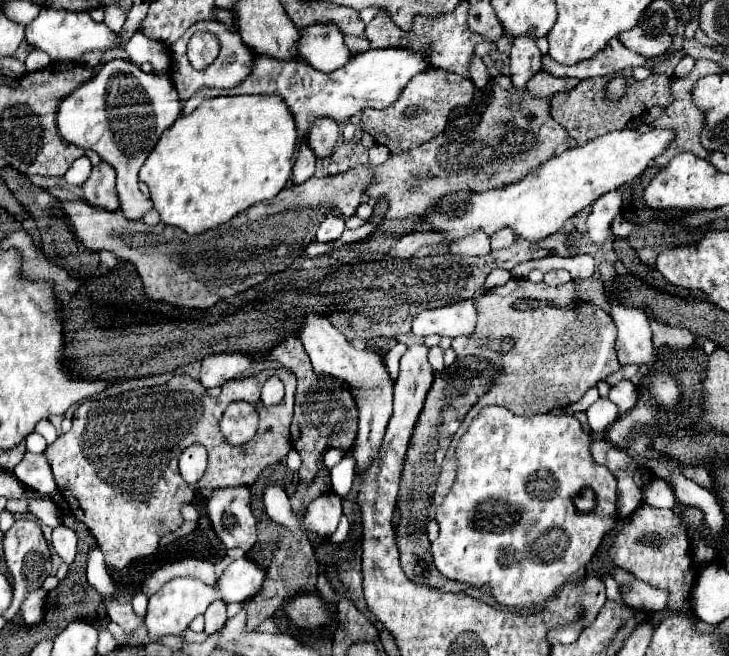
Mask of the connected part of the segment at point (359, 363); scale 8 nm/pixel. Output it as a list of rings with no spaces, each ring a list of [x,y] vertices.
[[[308,313],[306,323],[300,327],[298,333],[304,349],[310,355],[312,367],[316,373],[322,375],[332,375],[332,377],[342,377],[350,389],[354,399],[358,399],[358,435],[356,435],[356,443],[354,443],[354,451],[352,457],[356,461],[356,473],[360,475],[362,471],[366,471],[376,455],[378,449],[382,445],[382,437],[386,431],[386,425],[392,417],[392,379],[388,375],[388,369],[382,363],[382,357],[372,351],[372,349],[356,349],[348,343],[348,339],[322,315],[316,313]]]

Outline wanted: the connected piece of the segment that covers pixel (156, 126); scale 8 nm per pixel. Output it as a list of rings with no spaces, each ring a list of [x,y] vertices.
[[[112,59],[90,81],[62,101],[58,109],[58,129],[68,143],[92,149],[102,161],[116,169],[120,209],[126,219],[138,221],[152,209],[152,201],[138,189],[138,171],[160,135],[174,125],[180,113],[182,105],[170,75],[144,73],[130,61]]]

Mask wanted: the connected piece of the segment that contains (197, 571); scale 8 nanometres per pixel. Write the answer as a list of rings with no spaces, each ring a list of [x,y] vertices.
[[[182,559],[176,563],[170,563],[162,569],[158,569],[152,577],[148,577],[144,581],[144,591],[146,595],[154,595],[154,591],[158,587],[162,587],[166,581],[174,579],[174,577],[194,577],[206,583],[207,585],[215,585],[218,580],[218,575],[214,573],[214,565],[200,561],[200,559]]]

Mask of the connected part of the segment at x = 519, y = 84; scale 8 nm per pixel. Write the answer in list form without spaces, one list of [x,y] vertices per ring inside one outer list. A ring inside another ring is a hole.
[[[518,37],[510,53],[510,77],[514,87],[518,91],[526,91],[526,83],[538,71],[542,71],[542,55],[536,41],[530,41],[530,37]]]

